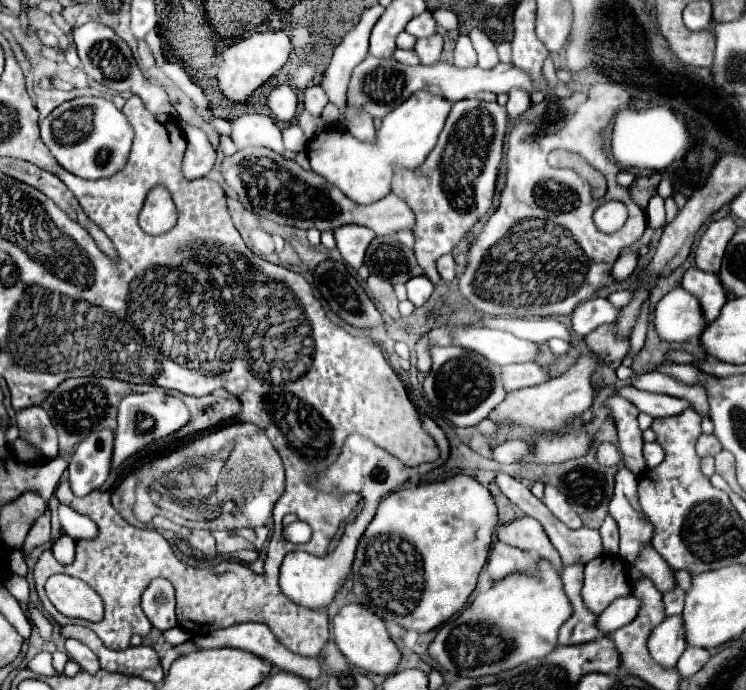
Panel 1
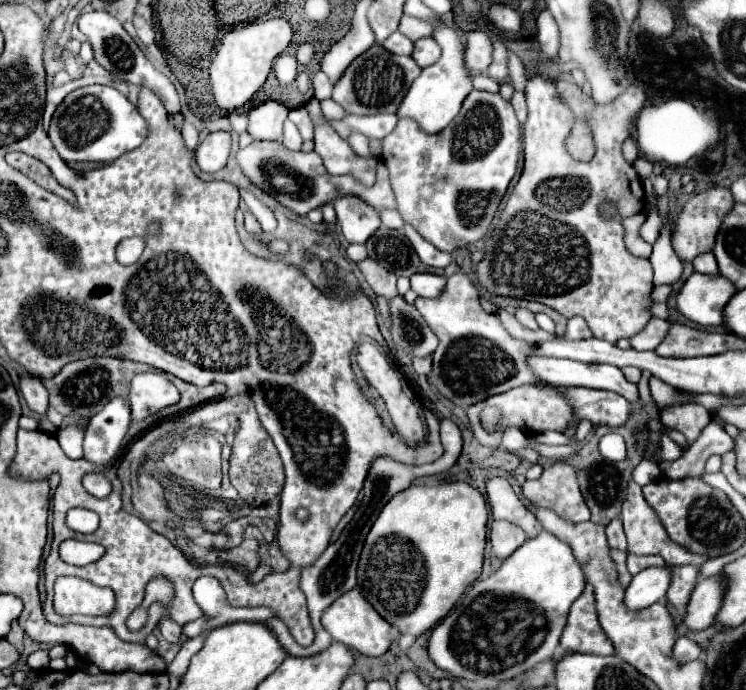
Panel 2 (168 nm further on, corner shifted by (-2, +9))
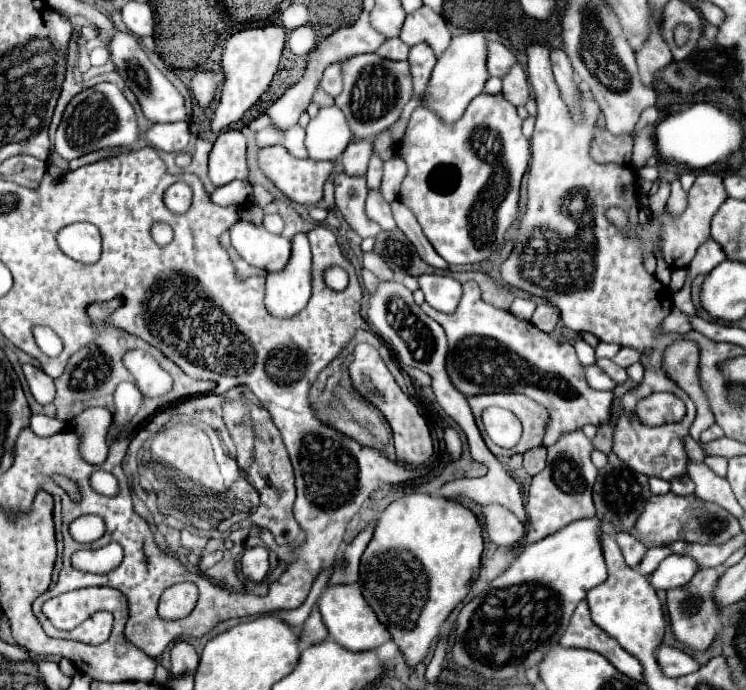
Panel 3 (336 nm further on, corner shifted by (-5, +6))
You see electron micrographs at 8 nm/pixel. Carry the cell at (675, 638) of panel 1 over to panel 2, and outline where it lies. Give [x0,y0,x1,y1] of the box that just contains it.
[682,576,724,632]

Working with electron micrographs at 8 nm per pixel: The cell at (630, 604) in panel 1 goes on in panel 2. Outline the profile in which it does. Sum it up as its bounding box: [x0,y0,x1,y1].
[624,566,670,612]

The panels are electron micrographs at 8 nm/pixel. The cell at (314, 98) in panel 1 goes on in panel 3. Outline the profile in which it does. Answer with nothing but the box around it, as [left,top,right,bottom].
[321,61,345,97]

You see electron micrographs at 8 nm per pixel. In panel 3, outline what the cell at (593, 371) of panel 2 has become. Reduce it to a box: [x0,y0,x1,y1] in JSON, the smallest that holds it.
[585,365,615,391]

